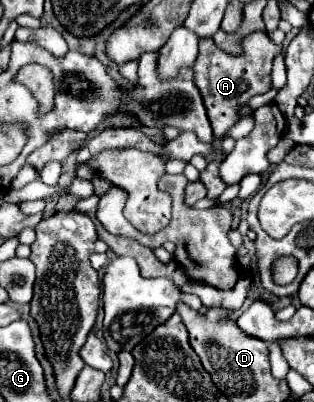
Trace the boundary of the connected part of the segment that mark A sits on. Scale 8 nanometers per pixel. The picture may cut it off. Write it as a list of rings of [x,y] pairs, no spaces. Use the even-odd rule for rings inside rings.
[[[264,31],[250,33],[243,39],[241,46],[242,53],[232,55],[218,49],[212,39],[200,41],[200,55],[194,67],[194,85],[202,95],[204,107],[208,111],[208,119],[214,129],[214,137],[218,139],[222,139],[228,127],[232,127],[240,119],[238,105],[246,103],[250,97],[258,93],[266,93],[272,87],[272,79],[270,79],[272,61],[282,51],[282,47],[272,43]]]

